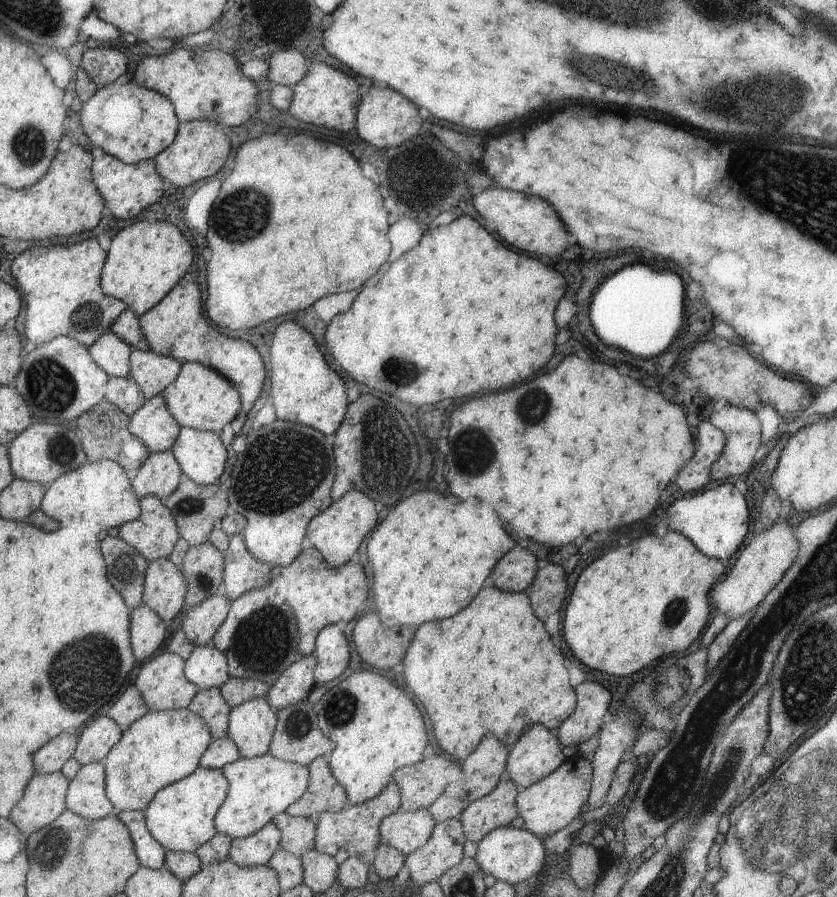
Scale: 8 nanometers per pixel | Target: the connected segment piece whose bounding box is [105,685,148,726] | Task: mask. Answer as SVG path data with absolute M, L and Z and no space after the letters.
M131 685L109 705L105 714L119 726L129 726L134 720L141 718L148 708L135 685Z

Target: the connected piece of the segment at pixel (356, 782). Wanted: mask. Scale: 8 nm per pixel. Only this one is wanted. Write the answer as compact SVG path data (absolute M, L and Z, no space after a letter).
M358 670L357 672L353 672L353 674L349 674L347 678L341 680L338 684L335 684L332 688L329 688L318 700L316 704L316 717L318 718L318 727L320 728L321 734L325 738L332 740L335 743L335 748L326 755L326 759L331 771L331 774L335 777L335 780L344 788L344 791L347 795L347 800L349 805L358 805L374 796L377 796L386 786L387 783L391 781L391 776L393 772L397 770L397 768L412 765L416 762L419 762L423 756L421 752L423 752L423 748L427 746L427 736L425 735L425 726L423 725L423 720L421 719L421 714L415 707L415 704L411 701L411 699L405 696L405 693L400 689L400 687L395 686L395 684L391 684L391 682L387 679L387 677L380 676L379 674L373 673L371 671L366 670Z

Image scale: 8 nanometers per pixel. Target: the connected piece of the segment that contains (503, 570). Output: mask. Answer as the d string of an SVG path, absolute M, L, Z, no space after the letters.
M510 548L493 565L487 583L505 592L527 591L538 571L535 556L524 548Z

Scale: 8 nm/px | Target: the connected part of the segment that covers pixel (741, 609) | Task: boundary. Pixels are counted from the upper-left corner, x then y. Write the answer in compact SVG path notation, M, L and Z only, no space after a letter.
M779 518L767 530L757 530L749 544L741 550L725 580L718 580L709 591L710 605L714 612L736 619L753 611L765 595L777 584L785 571L793 564L798 553L798 542L786 520Z

